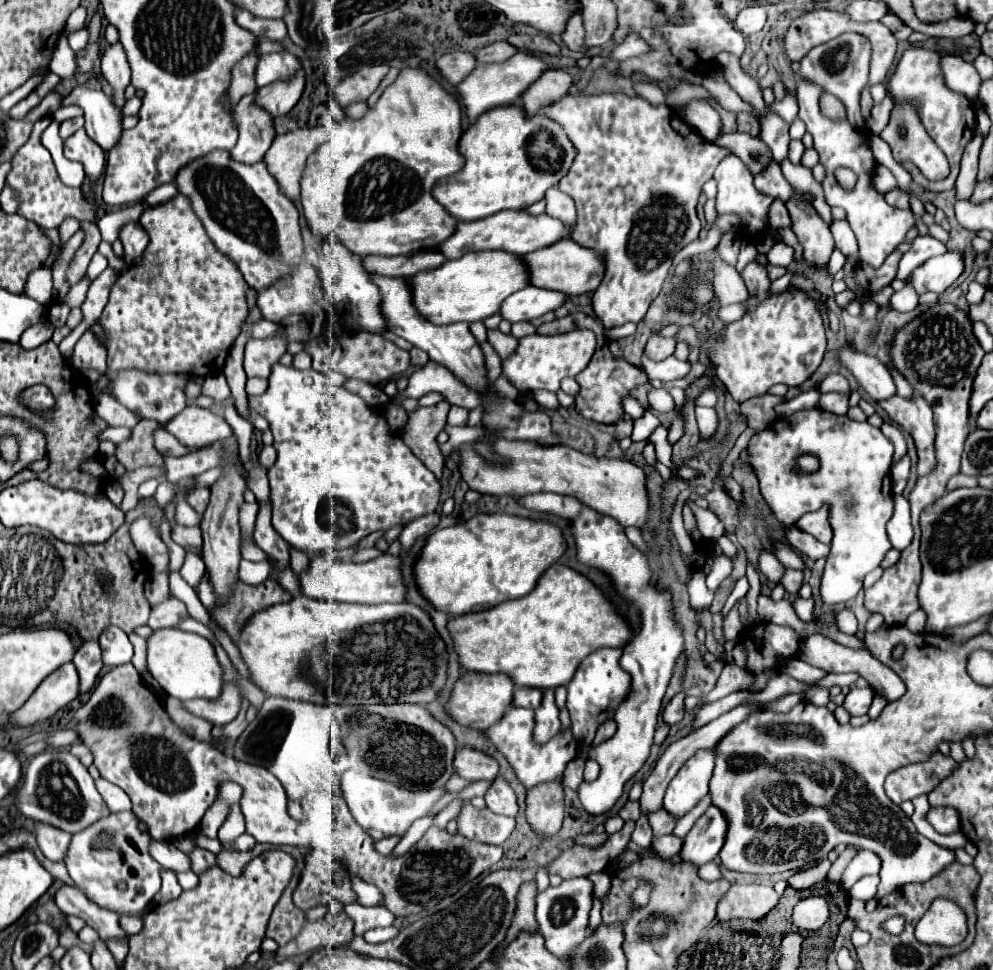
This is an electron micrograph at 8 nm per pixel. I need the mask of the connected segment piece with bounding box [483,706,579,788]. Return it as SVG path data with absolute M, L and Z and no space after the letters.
M511 706L507 714L503 714L499 722L495 722L495 726L489 726L487 730L483 730L487 740L505 756L505 760L515 770L517 778L525 788L533 788L543 782L562 780L565 766L579 754L579 744L575 744L571 730L559 732L555 738L551 738L545 744L537 744L533 740L533 728L535 728L533 710Z

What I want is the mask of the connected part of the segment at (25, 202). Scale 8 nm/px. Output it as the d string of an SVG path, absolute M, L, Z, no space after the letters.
M43 116L41 120L37 120L37 124L31 132L31 138L27 140L27 144L23 144L19 148L19 152L15 154L15 158L11 162L13 168L7 176L7 184L13 186L19 192L19 198L21 198L19 214L23 218L35 222L37 226L41 226L41 228L59 228L65 218L79 220L85 238L83 238L83 244L79 246L79 250L75 252L75 258L71 260L71 266L67 268L67 284L73 286L83 278L83 274L85 274L85 270L87 270L87 266L89 266L89 262L91 262L91 258L97 252L97 246L101 242L101 234L99 234L99 228L97 228L97 210L99 210L99 206L97 206L95 198L85 196L81 188L71 188L71 186L65 186L61 182L61 178L55 170L51 154L41 144L41 134L49 124L51 124L49 116Z

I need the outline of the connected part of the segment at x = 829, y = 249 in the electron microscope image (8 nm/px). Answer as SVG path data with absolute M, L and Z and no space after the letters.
M795 194L787 210L793 220L793 232L805 250L805 260L815 268L825 268L835 250L829 226L817 216L813 206L801 202L801 194Z

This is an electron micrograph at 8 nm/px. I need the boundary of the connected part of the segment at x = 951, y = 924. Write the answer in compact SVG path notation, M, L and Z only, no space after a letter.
M937 898L929 908L929 922L919 922L915 936L923 944L955 946L967 936L965 914L957 904Z

